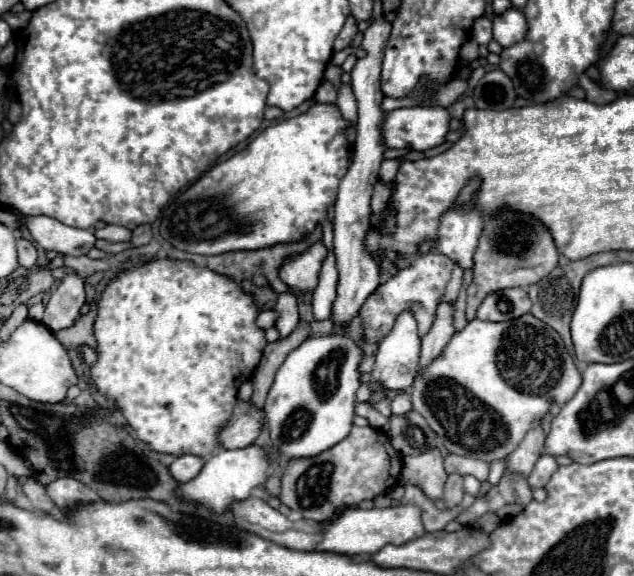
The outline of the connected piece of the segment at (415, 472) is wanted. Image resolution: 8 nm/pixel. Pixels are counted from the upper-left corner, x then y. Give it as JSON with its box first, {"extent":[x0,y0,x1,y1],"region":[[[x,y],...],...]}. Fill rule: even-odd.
{"extent":[399,450,447,500],"region":[[[439,450],[403,458],[399,484],[419,486],[427,498],[441,500],[445,482],[447,482],[447,472],[443,470],[443,456],[439,454]]]}

